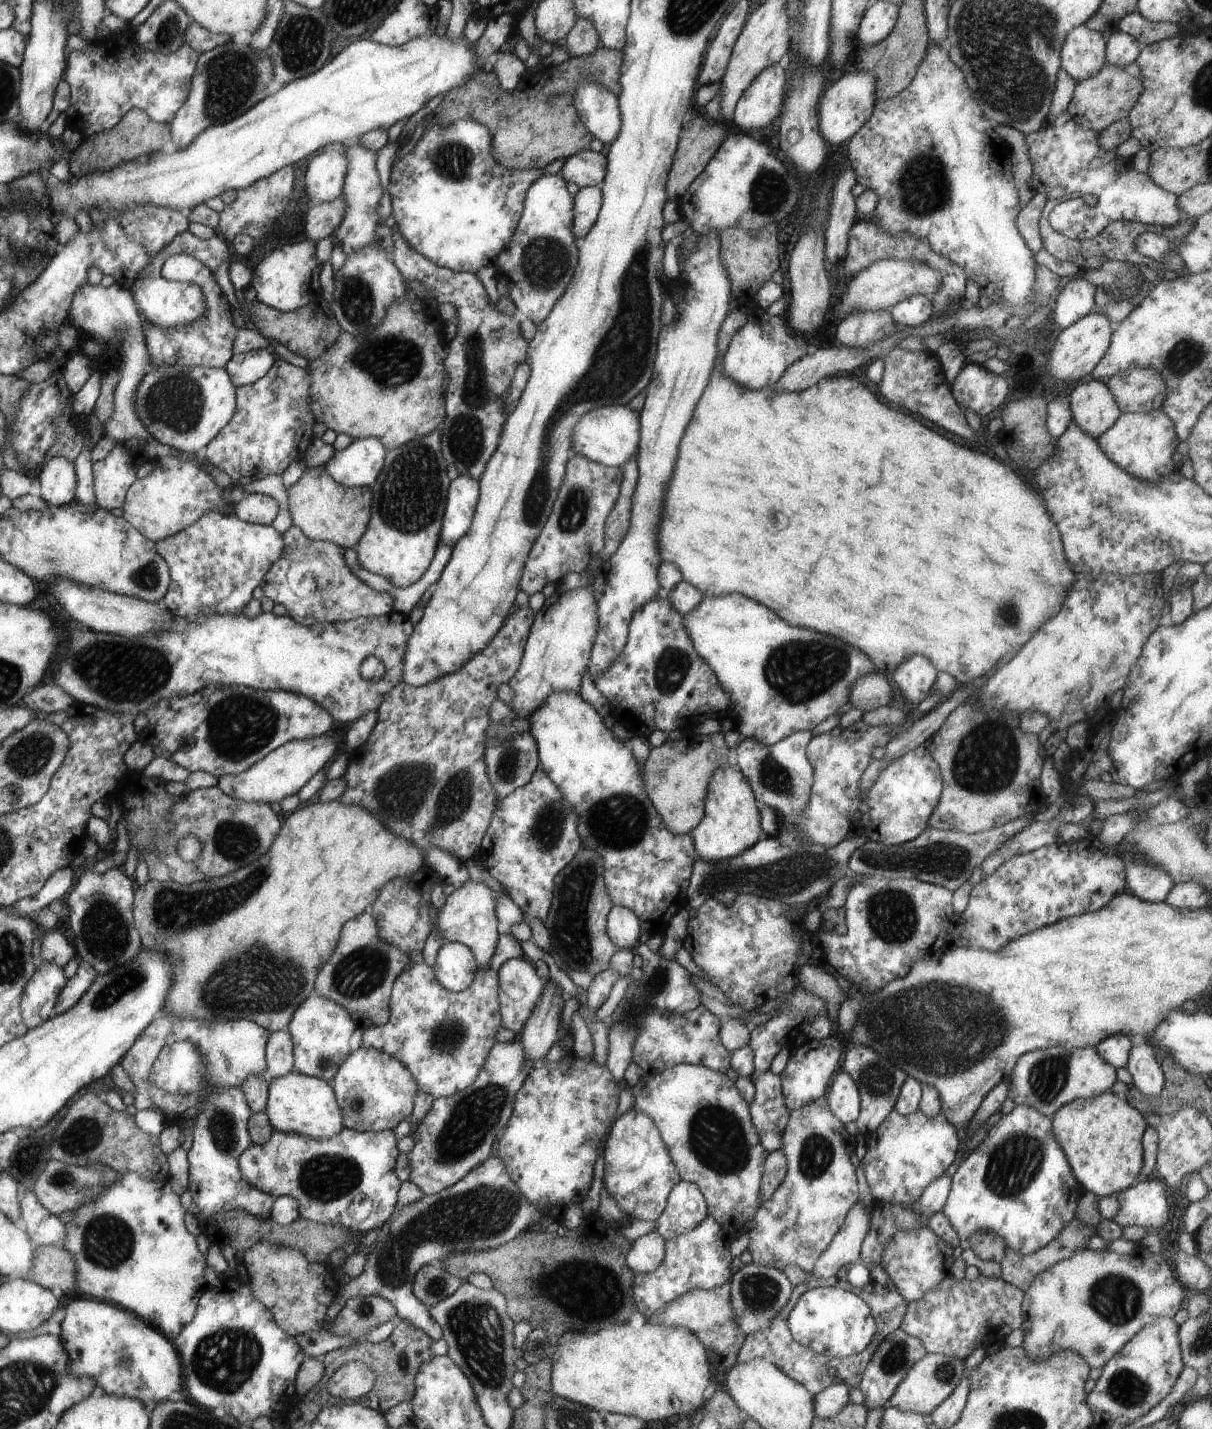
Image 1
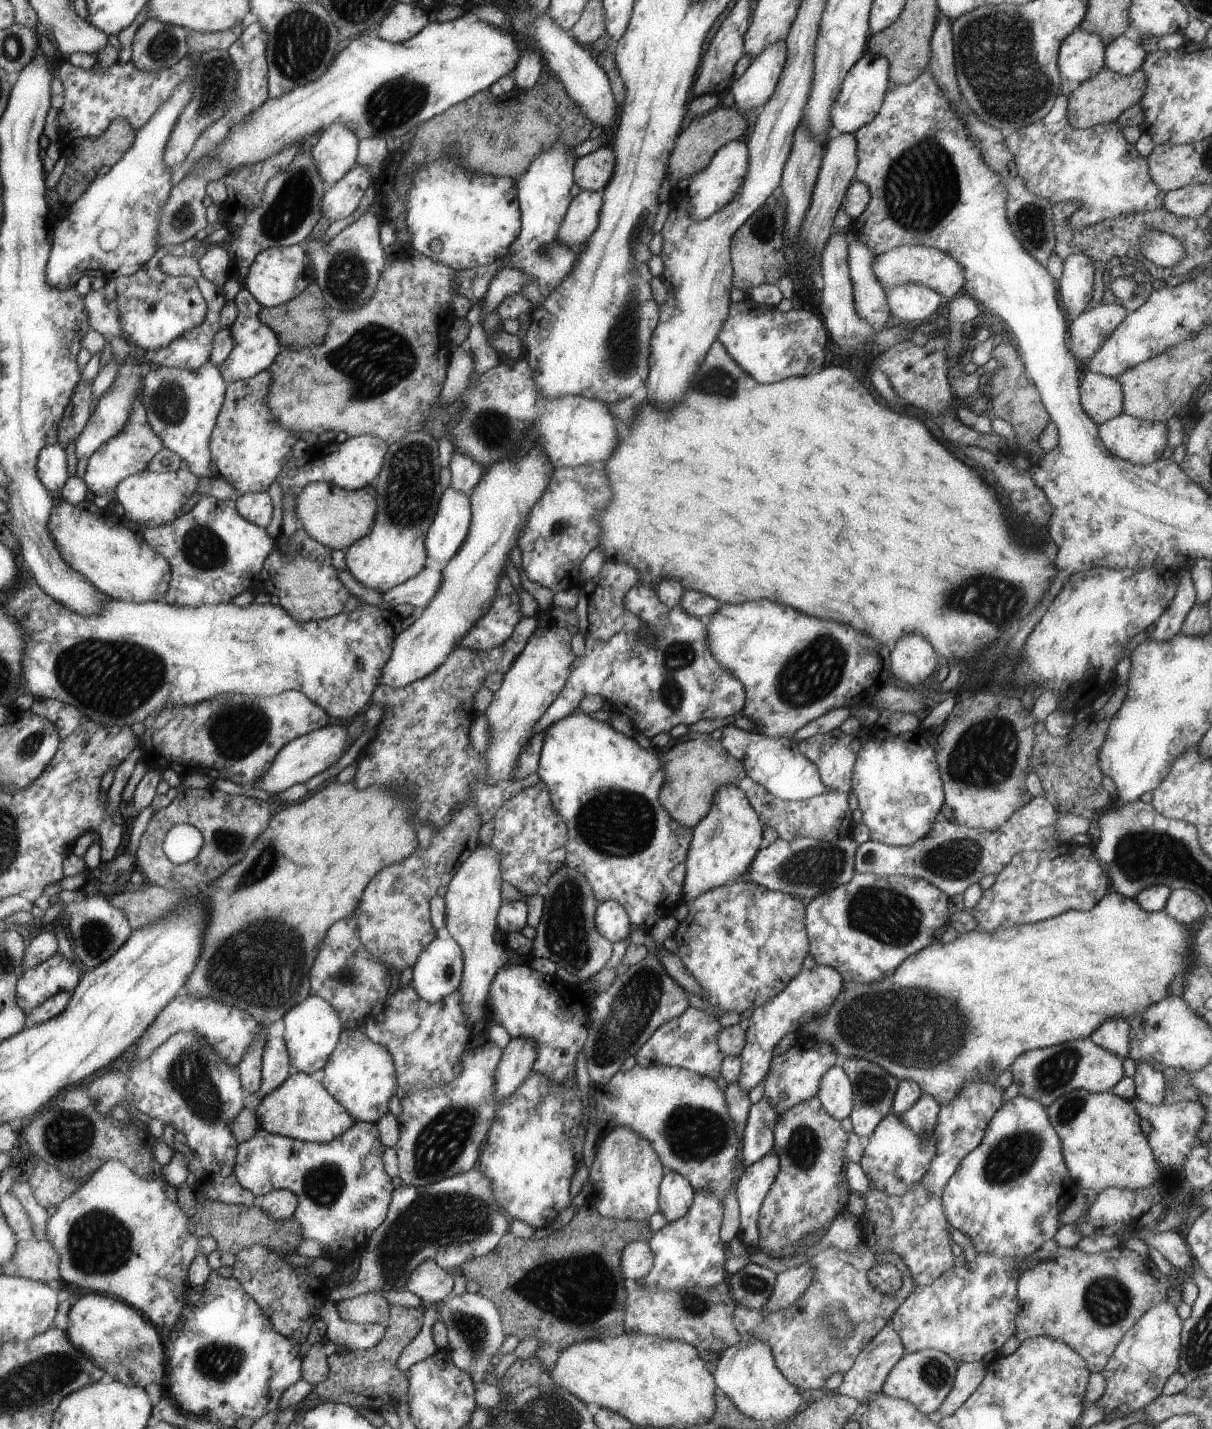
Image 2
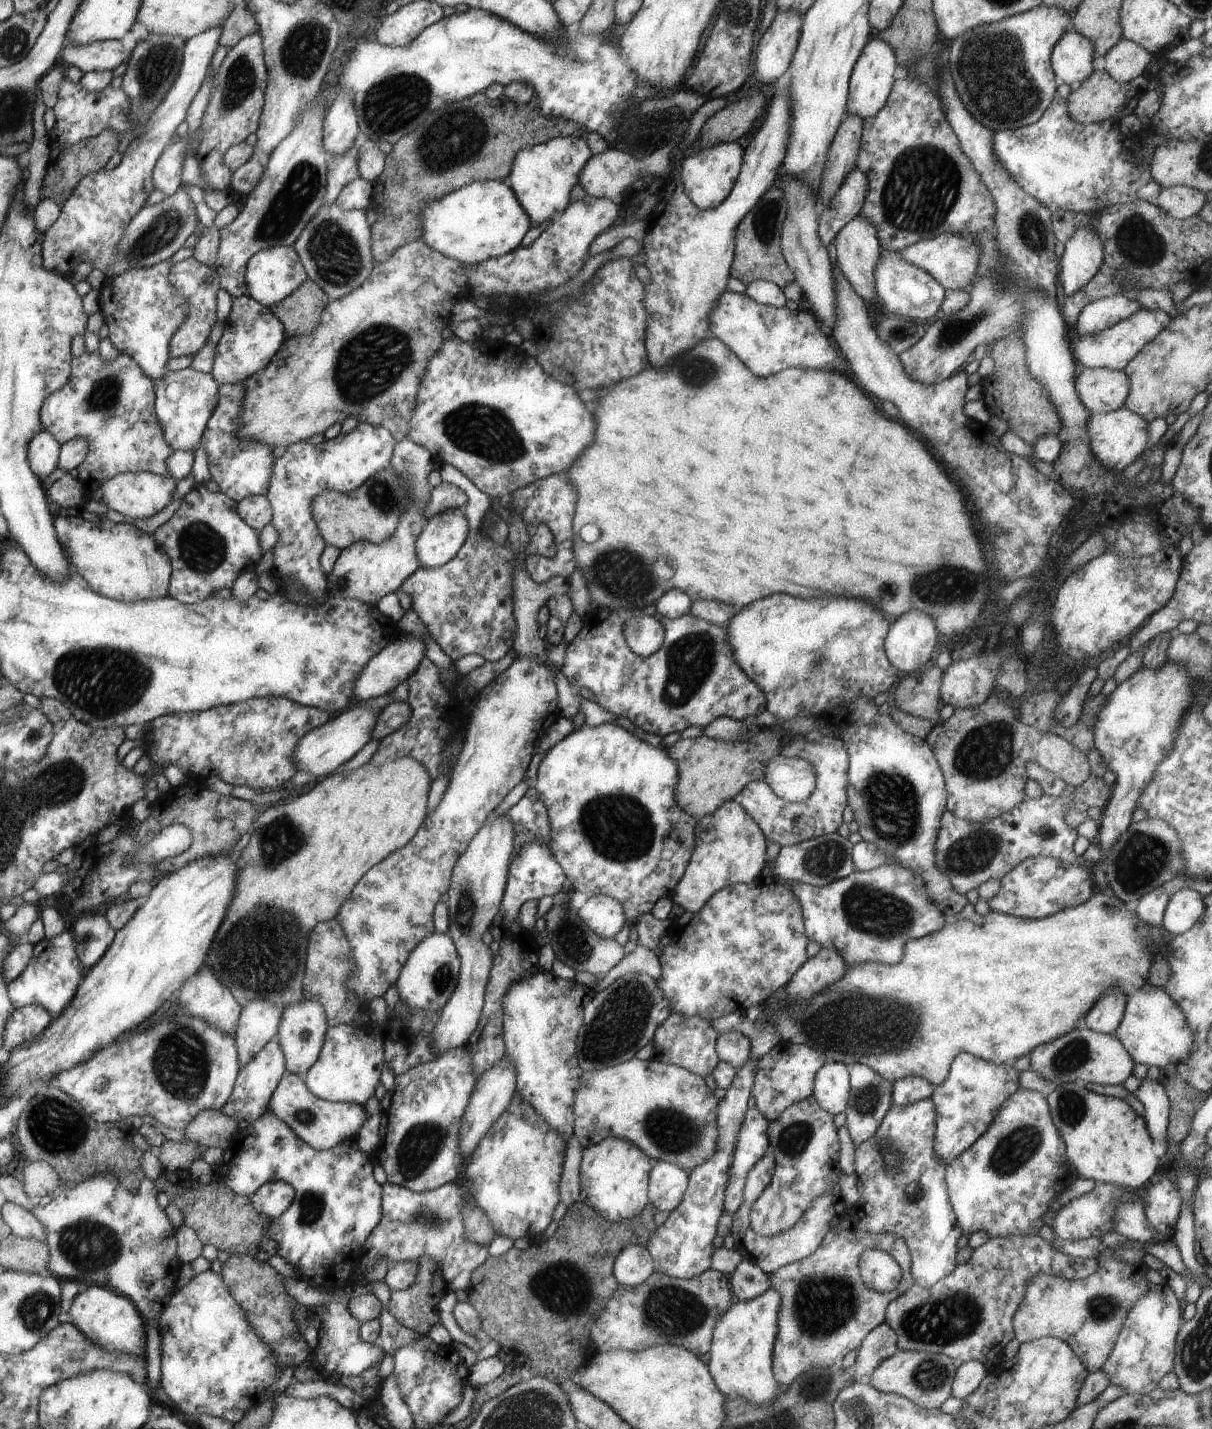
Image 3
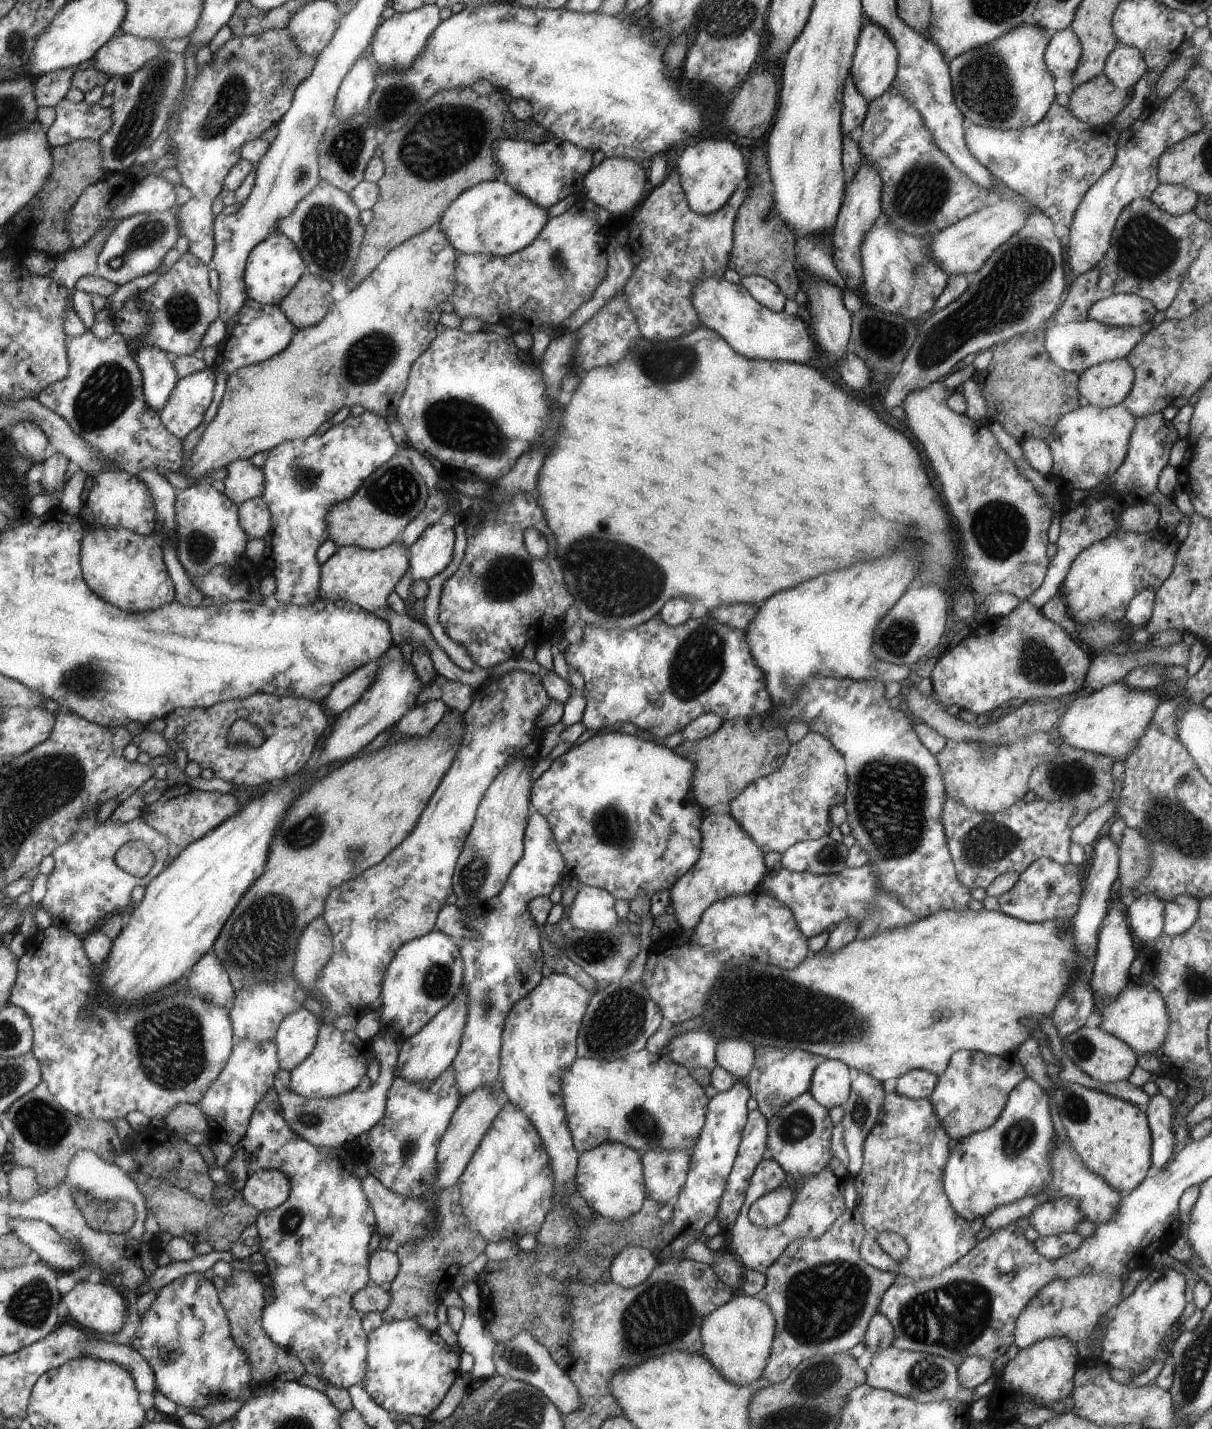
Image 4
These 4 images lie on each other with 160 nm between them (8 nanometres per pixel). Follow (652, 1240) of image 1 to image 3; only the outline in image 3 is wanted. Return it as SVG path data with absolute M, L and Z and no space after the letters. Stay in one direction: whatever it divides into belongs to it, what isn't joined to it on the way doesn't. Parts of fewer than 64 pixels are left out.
M642 1245L625 1247L613 1263L614 1278L623 1286L640 1285L654 1272L654 1260Z

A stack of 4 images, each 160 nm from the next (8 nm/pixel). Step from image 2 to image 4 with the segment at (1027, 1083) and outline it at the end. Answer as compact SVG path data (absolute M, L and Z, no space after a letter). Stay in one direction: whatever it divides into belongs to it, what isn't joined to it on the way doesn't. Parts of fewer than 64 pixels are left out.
M1084 1025L1075 1033L1067 1034L1062 1040L1062 1048L1068 1058L1074 1062L1084 1074L1090 1078L1103 1083L1113 1083L1127 1079L1138 1061L1138 1056L1125 1042L1122 1042L1116 1035L1102 1030L1100 1027L1089 1028Z

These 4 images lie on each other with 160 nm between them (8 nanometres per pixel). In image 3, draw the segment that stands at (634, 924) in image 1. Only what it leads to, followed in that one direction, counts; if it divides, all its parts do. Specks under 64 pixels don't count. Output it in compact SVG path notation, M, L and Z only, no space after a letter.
M605 895L588 898L579 905L577 914L601 938L614 939L624 926L629 925L620 902Z

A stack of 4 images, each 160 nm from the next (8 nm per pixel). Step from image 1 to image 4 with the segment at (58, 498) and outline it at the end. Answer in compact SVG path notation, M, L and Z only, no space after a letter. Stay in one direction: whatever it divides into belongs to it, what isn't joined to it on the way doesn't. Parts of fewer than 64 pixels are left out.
M28 421L17 422L6 428L6 432L8 440L12 442L19 455L35 464L45 462L48 437L37 424Z

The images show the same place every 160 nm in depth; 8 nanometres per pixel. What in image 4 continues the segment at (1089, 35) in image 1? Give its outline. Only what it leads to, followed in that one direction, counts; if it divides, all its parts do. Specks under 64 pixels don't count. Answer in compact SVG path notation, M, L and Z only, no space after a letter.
M1068 27L1051 34L1045 50L1044 62L1054 78L1073 78L1082 47L1076 33Z

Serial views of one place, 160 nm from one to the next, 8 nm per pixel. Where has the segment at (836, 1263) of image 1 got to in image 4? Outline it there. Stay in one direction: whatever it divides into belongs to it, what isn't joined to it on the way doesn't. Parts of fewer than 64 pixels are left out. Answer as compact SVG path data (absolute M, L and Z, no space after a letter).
M740 1294L740 1296L732 1297L732 1300L713 1310L704 1319L701 1326L703 1345L700 1354L706 1357L726 1380L739 1387L747 1387L763 1377L764 1367L768 1362L773 1345L775 1328L775 1314L766 1299L761 1295L751 1297L747 1294Z

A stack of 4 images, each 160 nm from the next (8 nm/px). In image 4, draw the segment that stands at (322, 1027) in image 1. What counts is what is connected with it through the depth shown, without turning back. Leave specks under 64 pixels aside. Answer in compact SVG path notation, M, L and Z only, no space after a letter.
M304 1007L283 1018L274 1042L285 1071L290 1072L302 1065L315 1050L322 1024L315 1014Z

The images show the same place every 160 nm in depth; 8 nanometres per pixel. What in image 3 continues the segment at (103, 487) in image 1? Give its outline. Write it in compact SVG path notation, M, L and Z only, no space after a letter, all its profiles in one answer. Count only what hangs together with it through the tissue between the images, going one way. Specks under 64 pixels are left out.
M84 350L72 362L72 375L67 385L52 392L43 409L40 410L43 429L66 443L74 438L88 440L88 454L84 462L78 466L78 480L83 484L88 496L96 496L102 482L110 480L121 473L146 471L160 476L170 476L166 470L166 458L174 452L174 448L164 440L163 427L155 412L155 386L151 378L130 355L119 351L115 357L104 361L99 352Z

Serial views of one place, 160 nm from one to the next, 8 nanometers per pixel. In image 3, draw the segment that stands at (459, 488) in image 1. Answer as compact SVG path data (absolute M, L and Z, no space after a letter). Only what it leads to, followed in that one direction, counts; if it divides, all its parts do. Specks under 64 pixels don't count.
M463 508L448 510L448 512L430 517L427 520L426 529L415 543L416 554L420 562L423 562L424 568L438 568L447 565L448 560L452 561L454 556L463 549L464 542L467 542L468 530L470 526L468 526Z

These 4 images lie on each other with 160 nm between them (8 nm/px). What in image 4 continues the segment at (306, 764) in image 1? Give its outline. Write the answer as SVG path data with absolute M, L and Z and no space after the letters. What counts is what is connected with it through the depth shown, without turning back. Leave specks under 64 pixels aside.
M392 646L387 650L381 660L381 668L377 673L376 682L367 690L356 705L338 715L328 738L324 740L321 748L321 761L343 764L354 756L361 754L361 750L376 739L377 736L387 730L389 726L396 724L416 703L421 688L425 685L414 667L406 664L401 648Z

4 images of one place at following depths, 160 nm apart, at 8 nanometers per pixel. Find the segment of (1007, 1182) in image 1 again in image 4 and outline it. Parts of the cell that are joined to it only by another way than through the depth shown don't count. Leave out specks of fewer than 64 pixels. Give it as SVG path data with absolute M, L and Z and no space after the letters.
M1025 1076L1008 1094L1004 1110L992 1126L952 1142L943 1187L952 1208L965 1221L972 1223L976 1218L986 1218L994 1208L1036 1196L1051 1184L1050 1156L1057 1135L1048 1097L1034 1079Z

